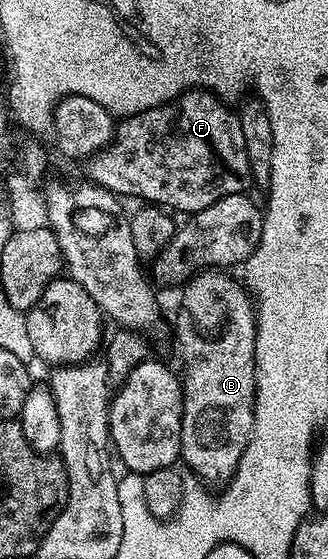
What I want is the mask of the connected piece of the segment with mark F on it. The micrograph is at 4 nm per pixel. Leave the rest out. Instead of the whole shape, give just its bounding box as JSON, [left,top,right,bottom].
[86,89,253,215]

